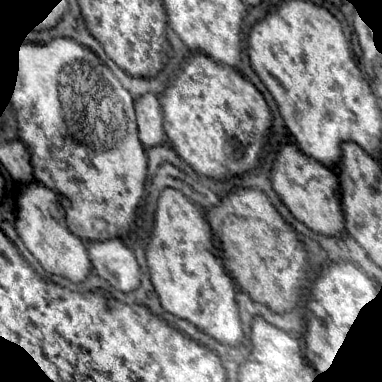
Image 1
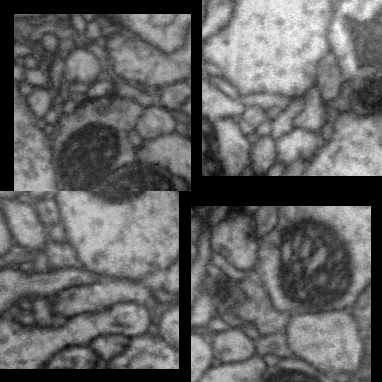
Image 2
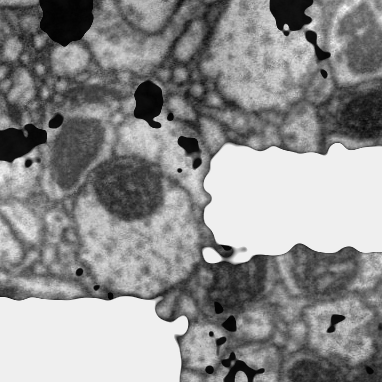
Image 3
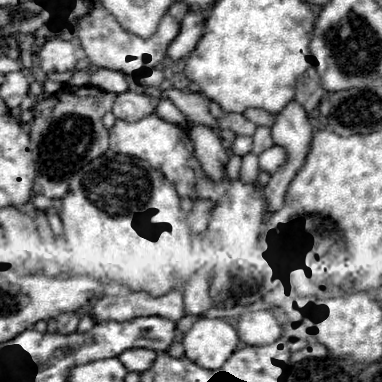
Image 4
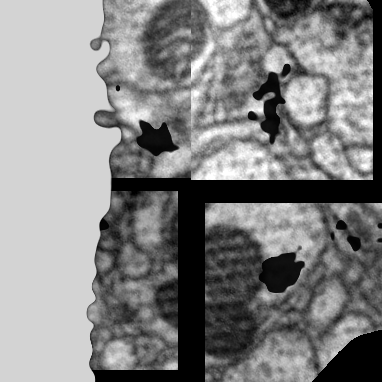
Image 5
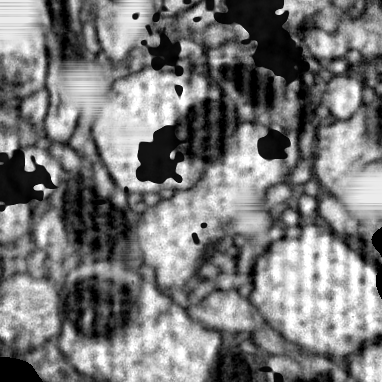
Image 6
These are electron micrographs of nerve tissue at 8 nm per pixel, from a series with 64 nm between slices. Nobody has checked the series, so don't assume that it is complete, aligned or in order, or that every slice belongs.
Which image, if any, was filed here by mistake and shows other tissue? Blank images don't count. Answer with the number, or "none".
1

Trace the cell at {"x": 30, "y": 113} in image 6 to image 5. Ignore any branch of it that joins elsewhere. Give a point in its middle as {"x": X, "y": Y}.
{"x": 362, "y": 158}

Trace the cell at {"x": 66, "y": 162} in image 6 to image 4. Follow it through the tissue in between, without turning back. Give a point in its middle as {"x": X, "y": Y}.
{"x": 197, "y": 300}

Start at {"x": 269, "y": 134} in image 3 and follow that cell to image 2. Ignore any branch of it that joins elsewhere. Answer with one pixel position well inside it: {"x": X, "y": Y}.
{"x": 282, "y": 125}

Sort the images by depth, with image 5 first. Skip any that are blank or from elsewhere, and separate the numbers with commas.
5, 2, 4, 3, 6

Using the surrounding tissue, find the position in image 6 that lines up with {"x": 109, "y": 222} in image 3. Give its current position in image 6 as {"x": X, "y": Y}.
{"x": 177, "y": 105}

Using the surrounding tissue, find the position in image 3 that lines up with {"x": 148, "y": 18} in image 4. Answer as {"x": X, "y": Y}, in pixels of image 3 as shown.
{"x": 158, "y": 18}

